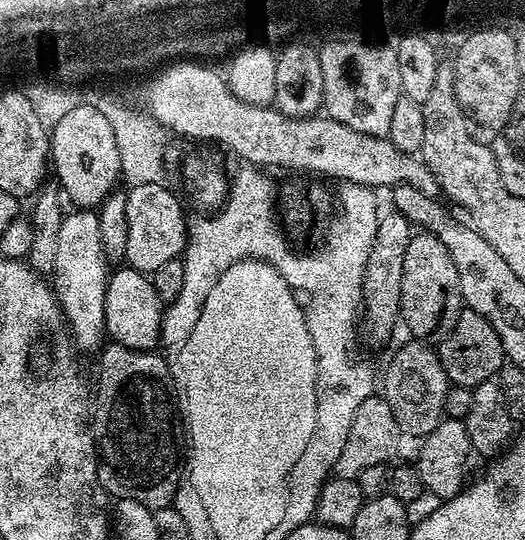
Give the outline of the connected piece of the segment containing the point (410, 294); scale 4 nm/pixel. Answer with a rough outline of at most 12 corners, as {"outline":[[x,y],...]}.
{"outline":[[433,233],[402,263],[402,321],[443,338],[462,308],[458,267]]}

